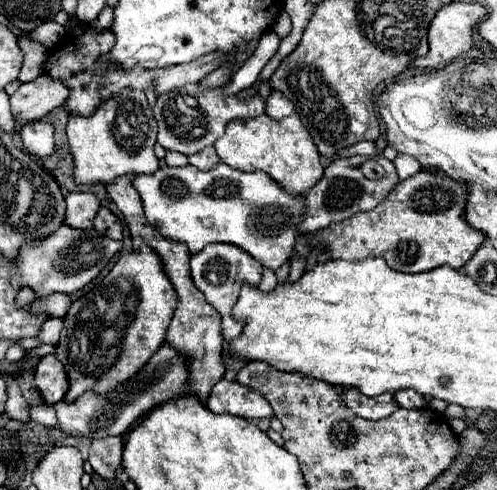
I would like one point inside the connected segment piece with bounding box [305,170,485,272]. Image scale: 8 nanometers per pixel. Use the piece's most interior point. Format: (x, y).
(421, 225)

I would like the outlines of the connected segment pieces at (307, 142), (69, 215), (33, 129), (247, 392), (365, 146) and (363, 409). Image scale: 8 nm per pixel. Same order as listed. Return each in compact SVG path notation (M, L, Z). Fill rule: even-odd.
M267 114L233 120L231 124L227 124L225 134L215 142L215 148L221 162L225 162L227 166L245 172L263 170L293 194L305 194L311 186L315 186L315 182L319 182L319 178L323 178L321 156L297 114L281 120L273 120Z
M73 192L65 198L67 212L65 212L65 224L79 230L91 230L93 220L99 210L99 200L91 192Z
M25 122L17 136L21 140L21 148L27 154L33 154L37 158L49 158L55 150L55 128L49 122Z
M221 378L209 392L207 408L211 412L225 412L239 418L273 418L273 410L269 402L253 388L243 386L235 380Z
M357 142L357 144L351 146L351 148L343 148L339 154L341 154L341 156L355 156L355 154L373 156L373 154L377 154L377 146L375 146L375 142Z
M345 390L341 394L341 402L359 418L365 420L381 420L397 410L393 394L379 394L379 398L363 398L359 390Z

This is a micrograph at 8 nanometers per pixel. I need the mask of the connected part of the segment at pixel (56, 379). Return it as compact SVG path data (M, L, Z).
M53 354L43 356L43 360L35 368L35 388L39 390L39 394L47 406L53 406L61 398L65 398L69 380L67 380L67 372L65 372L63 364L57 360L57 356L53 356Z

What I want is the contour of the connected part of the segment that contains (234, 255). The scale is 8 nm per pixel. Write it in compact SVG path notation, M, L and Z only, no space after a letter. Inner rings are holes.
M211 244L211 246L203 248L199 254L191 256L189 272L191 272L193 284L203 292L205 300L221 314L221 318L223 318L223 340L231 342L231 340L239 338L243 332L243 322L235 320L231 316L231 308L237 302L237 296L239 296L239 290L243 284L259 286L261 276L263 276L263 266L259 266L259 262L255 262L247 252L239 250L237 246Z

